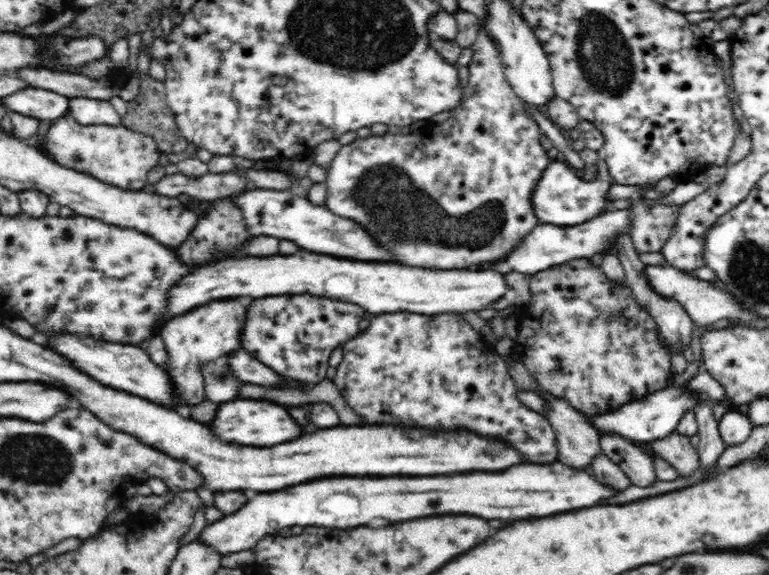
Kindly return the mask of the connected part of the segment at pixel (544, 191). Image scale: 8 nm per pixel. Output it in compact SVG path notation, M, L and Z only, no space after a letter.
M599 153L596 166L598 167L597 179L586 181L578 178L578 173L566 162L555 159L538 180L534 192L532 192L533 212L538 221L544 224L556 226L572 226L584 224L596 216L603 215L611 201L608 199L608 188L614 183L609 176L606 161Z

